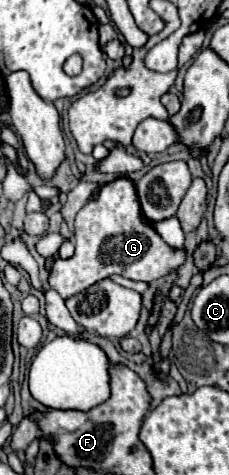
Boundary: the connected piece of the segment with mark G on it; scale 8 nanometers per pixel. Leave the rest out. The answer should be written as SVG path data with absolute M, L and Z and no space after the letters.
M116 178L100 186L94 198L76 214L74 244L74 256L66 260L54 260L48 276L50 288L62 298L70 298L114 274L136 282L154 282L174 272L184 262L184 252L172 250L158 236L152 224L144 220L134 182L128 178Z

